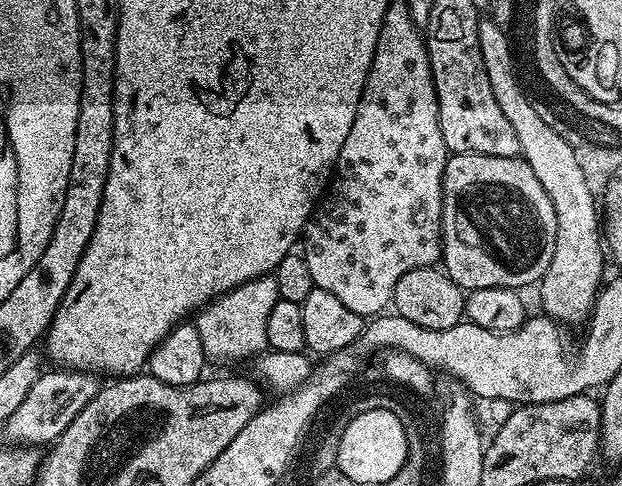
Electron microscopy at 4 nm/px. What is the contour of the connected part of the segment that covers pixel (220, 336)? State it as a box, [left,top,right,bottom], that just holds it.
[195,274,280,364]

